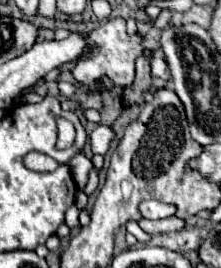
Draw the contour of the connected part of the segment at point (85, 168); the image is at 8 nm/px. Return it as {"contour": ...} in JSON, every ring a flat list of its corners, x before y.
{"contour":[[79,152,79,154,75,154,75,156,71,158,69,166,71,166,71,172,73,172,73,178,75,178,77,186,85,186,87,174,89,174,89,170,91,170,91,166,93,166,91,160,87,160,83,152]]}

